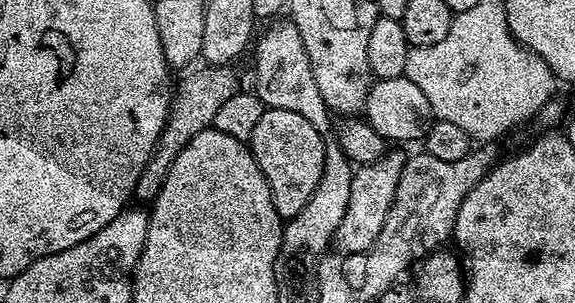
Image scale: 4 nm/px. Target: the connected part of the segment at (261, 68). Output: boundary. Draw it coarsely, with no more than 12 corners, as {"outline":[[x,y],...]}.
{"outline":[[296,25],[257,36],[255,94],[323,135],[332,113]]}

